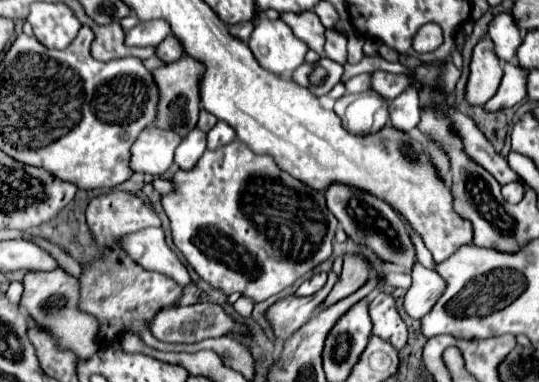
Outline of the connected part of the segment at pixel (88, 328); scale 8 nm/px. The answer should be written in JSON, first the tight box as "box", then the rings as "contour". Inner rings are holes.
{"box":[20,268,98,358],"contour":[[[62,268],[50,272],[28,272],[24,276],[24,294],[20,300],[24,310],[52,336],[56,336],[64,348],[76,352],[78,356],[88,358],[92,356],[92,352],[98,350],[96,342],[98,322],[92,316],[78,312],[76,300],[78,300],[78,280]]]}

